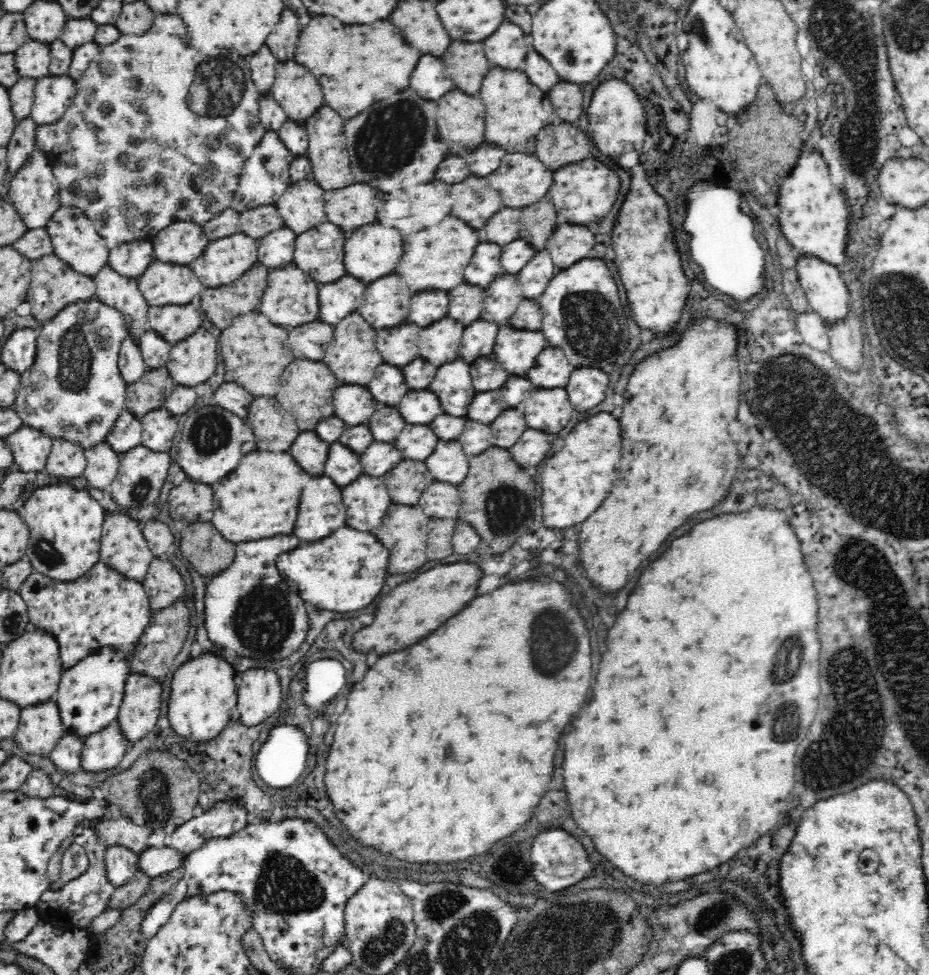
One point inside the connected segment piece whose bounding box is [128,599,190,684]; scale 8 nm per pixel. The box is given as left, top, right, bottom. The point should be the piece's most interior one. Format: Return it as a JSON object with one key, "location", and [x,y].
{"location":[164,638]}

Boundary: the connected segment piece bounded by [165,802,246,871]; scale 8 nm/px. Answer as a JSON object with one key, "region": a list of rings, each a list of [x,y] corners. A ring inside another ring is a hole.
{"region":[[[234,802],[218,803],[208,812],[181,824],[174,833],[166,835],[165,846],[178,854],[178,869],[185,869],[186,857],[202,848],[211,838],[234,836],[246,827],[246,811]]]}

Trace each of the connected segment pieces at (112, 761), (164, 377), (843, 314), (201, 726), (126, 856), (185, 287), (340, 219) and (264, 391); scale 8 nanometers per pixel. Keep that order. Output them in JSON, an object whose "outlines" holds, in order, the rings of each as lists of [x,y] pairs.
{"outlines":[[[[110,723],[102,732],[94,733],[83,741],[79,771],[94,773],[112,770],[122,762],[127,750],[118,725]]],[[[166,367],[149,369],[138,382],[127,385],[125,410],[142,420],[150,411],[164,407],[175,385]]],[[[800,257],[796,268],[810,307],[826,325],[831,327],[849,321],[852,302],[840,269],[814,257]]],[[[210,654],[182,663],[182,666],[173,673],[166,711],[168,720],[178,736],[188,740],[192,738],[194,742],[208,742],[229,725],[230,714],[237,705],[235,673],[226,660]]],[[[124,847],[107,849],[105,861],[108,878],[116,888],[129,883],[139,869],[138,854]]],[[[156,261],[136,280],[151,306],[188,305],[202,292],[202,283],[189,266],[163,265]]],[[[352,184],[326,192],[326,216],[342,230],[356,230],[376,220],[378,192],[366,184]]],[[[256,312],[238,316],[236,322],[222,332],[218,348],[224,356],[226,372],[254,396],[276,396],[280,374],[294,360],[294,354],[288,348],[288,332]]]]}

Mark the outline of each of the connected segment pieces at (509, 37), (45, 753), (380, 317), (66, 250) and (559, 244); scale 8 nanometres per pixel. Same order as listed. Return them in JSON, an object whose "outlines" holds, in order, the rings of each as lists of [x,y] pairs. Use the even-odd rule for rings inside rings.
{"outlines":[[[[502,24],[498,28],[498,34],[484,42],[488,60],[494,66],[508,70],[518,70],[532,49],[533,47],[526,42],[526,34],[514,24]]],[[[52,700],[44,705],[20,709],[16,735],[12,738],[20,750],[30,756],[48,757],[65,734],[58,714],[58,707]]],[[[386,276],[368,284],[360,314],[374,328],[392,328],[408,318],[410,312],[410,288],[398,276]]],[[[60,206],[48,221],[45,228],[50,235],[53,255],[58,257],[67,268],[75,273],[93,279],[106,268],[108,264],[109,251],[103,237],[97,231],[96,224],[88,217],[83,216],[78,209],[70,209]]],[[[560,224],[546,243],[557,271],[569,269],[578,261],[588,258],[594,248],[594,234],[586,226]]]]}

